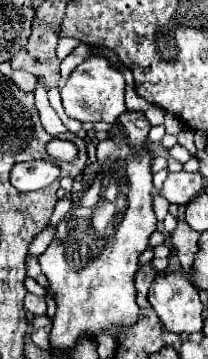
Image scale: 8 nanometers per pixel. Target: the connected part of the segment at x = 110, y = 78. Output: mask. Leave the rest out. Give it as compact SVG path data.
M91 55L73 69L65 87L61 89L61 99L63 99L63 109L71 119L91 121L91 123L97 123L97 121L115 123L117 117L127 111L123 93L125 93L123 75L115 67L111 67L109 59Z

